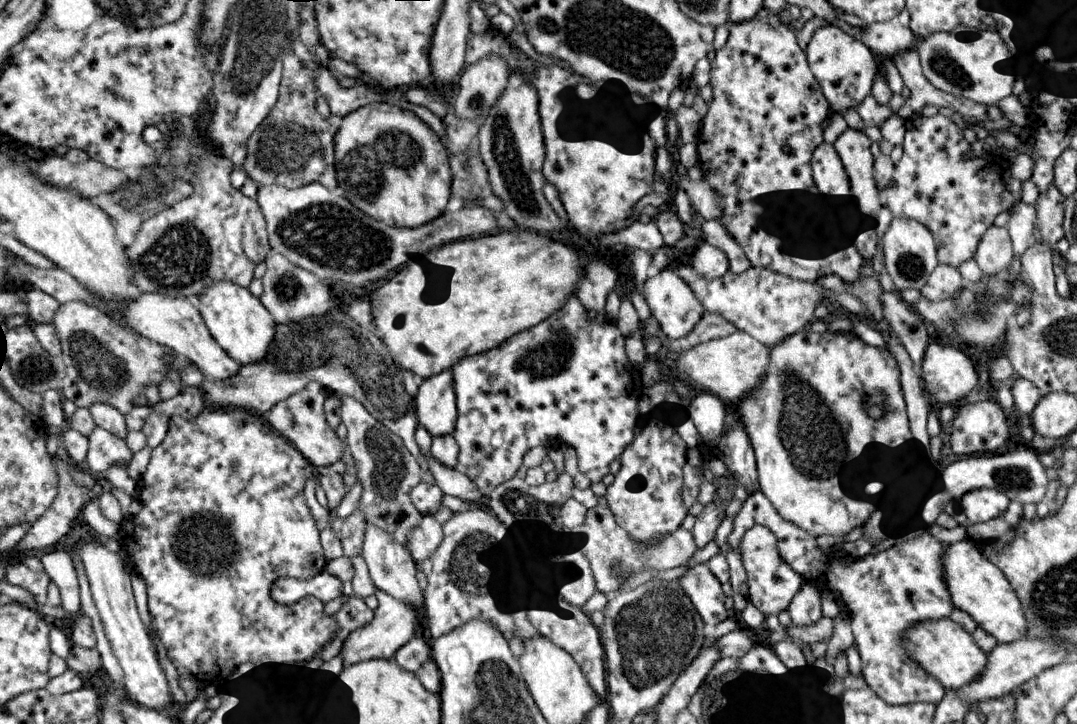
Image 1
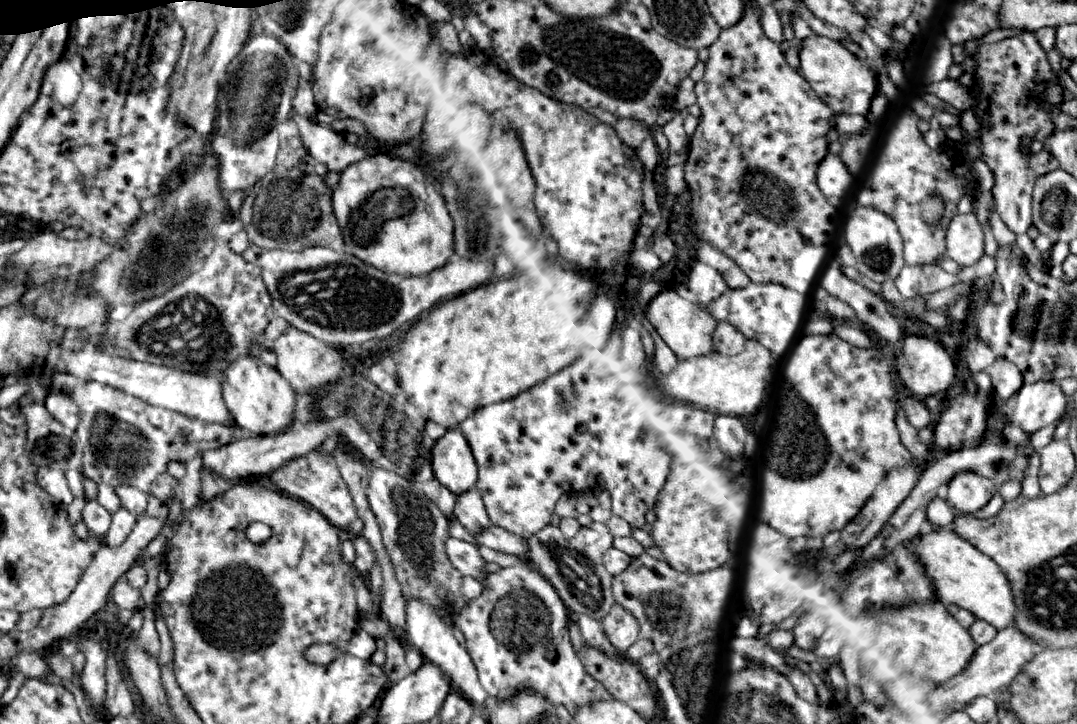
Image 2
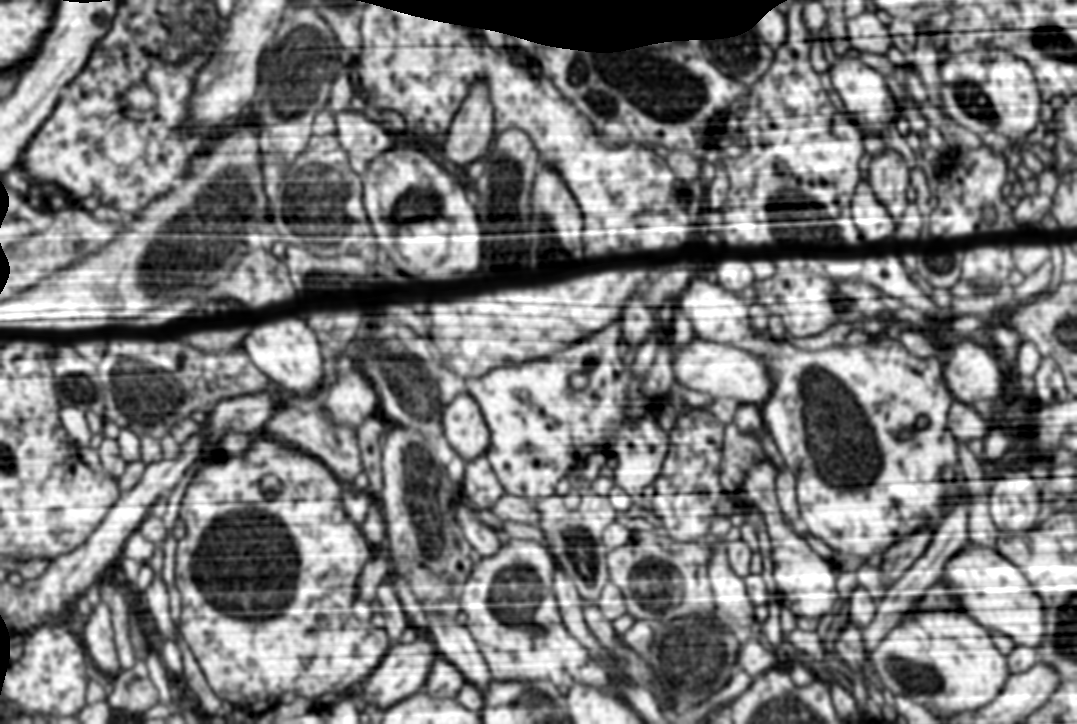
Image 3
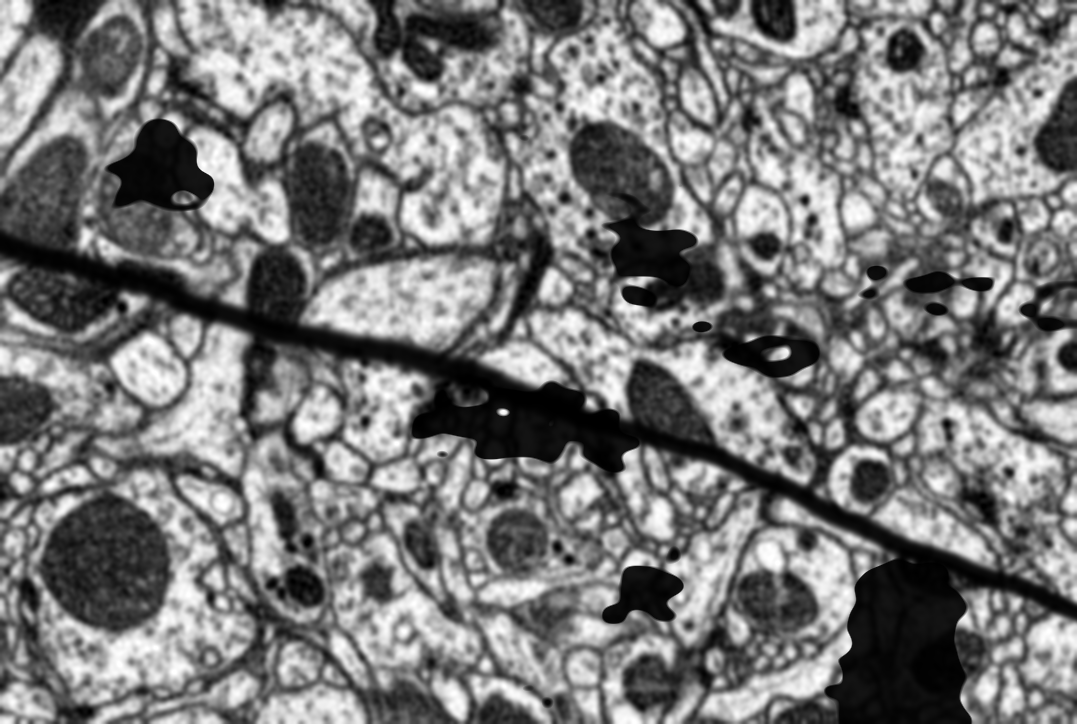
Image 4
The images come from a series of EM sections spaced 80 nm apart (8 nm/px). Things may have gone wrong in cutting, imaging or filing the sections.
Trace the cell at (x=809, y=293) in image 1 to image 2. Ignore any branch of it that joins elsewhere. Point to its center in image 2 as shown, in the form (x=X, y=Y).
(x=782, y=320)

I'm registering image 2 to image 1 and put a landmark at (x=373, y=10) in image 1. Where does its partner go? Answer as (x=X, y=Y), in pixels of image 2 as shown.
(x=367, y=66)

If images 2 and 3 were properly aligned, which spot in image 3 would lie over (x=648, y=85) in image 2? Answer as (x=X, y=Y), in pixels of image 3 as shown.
(x=696, y=115)

